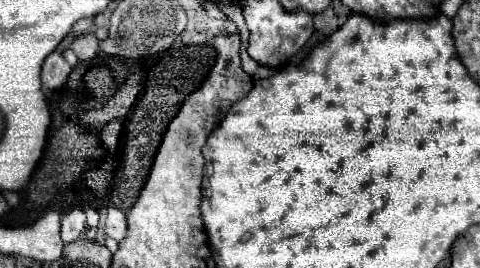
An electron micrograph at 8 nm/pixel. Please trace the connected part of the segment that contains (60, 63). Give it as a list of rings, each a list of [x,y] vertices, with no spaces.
[[[55,50],[51,52],[45,62],[43,62],[43,72],[41,72],[41,80],[43,86],[49,90],[57,90],[63,88],[67,82],[67,76],[71,72],[71,66],[67,64],[67,60],[63,58],[63,50]]]

